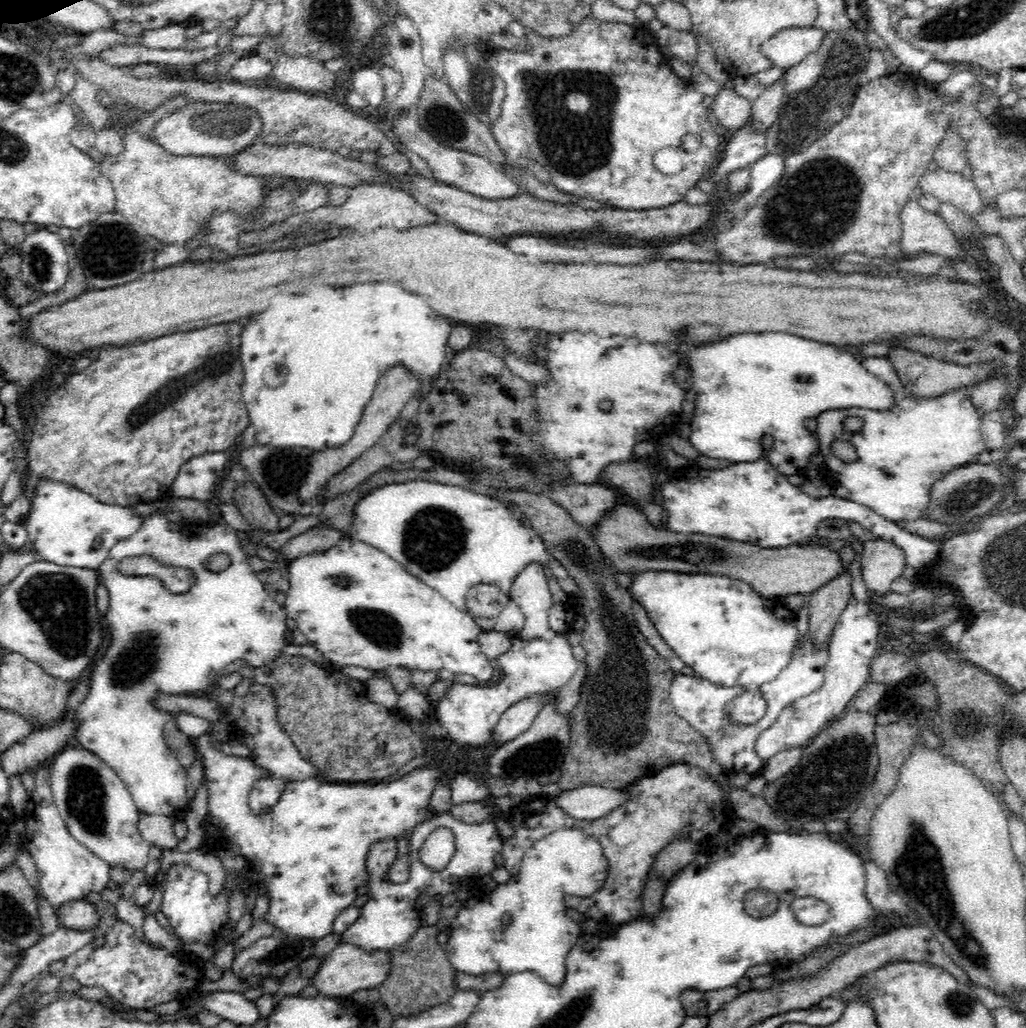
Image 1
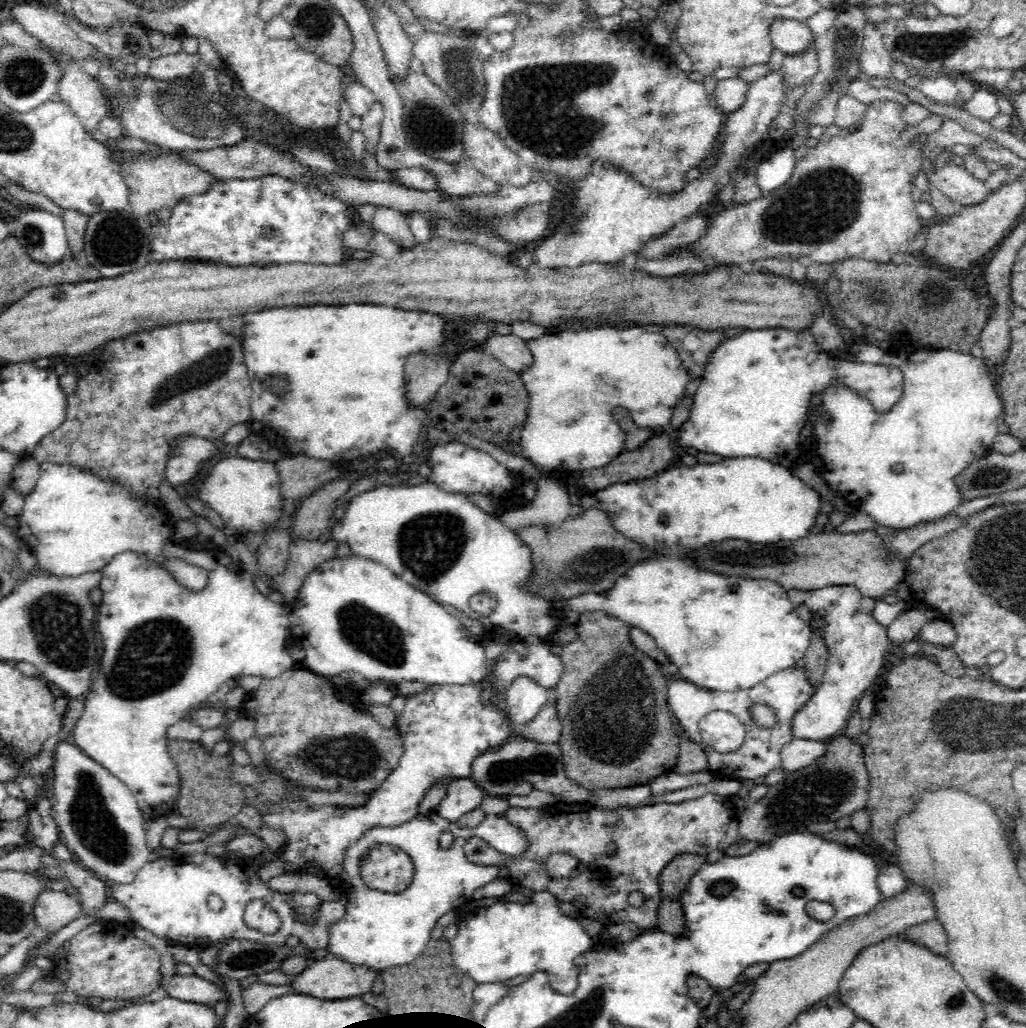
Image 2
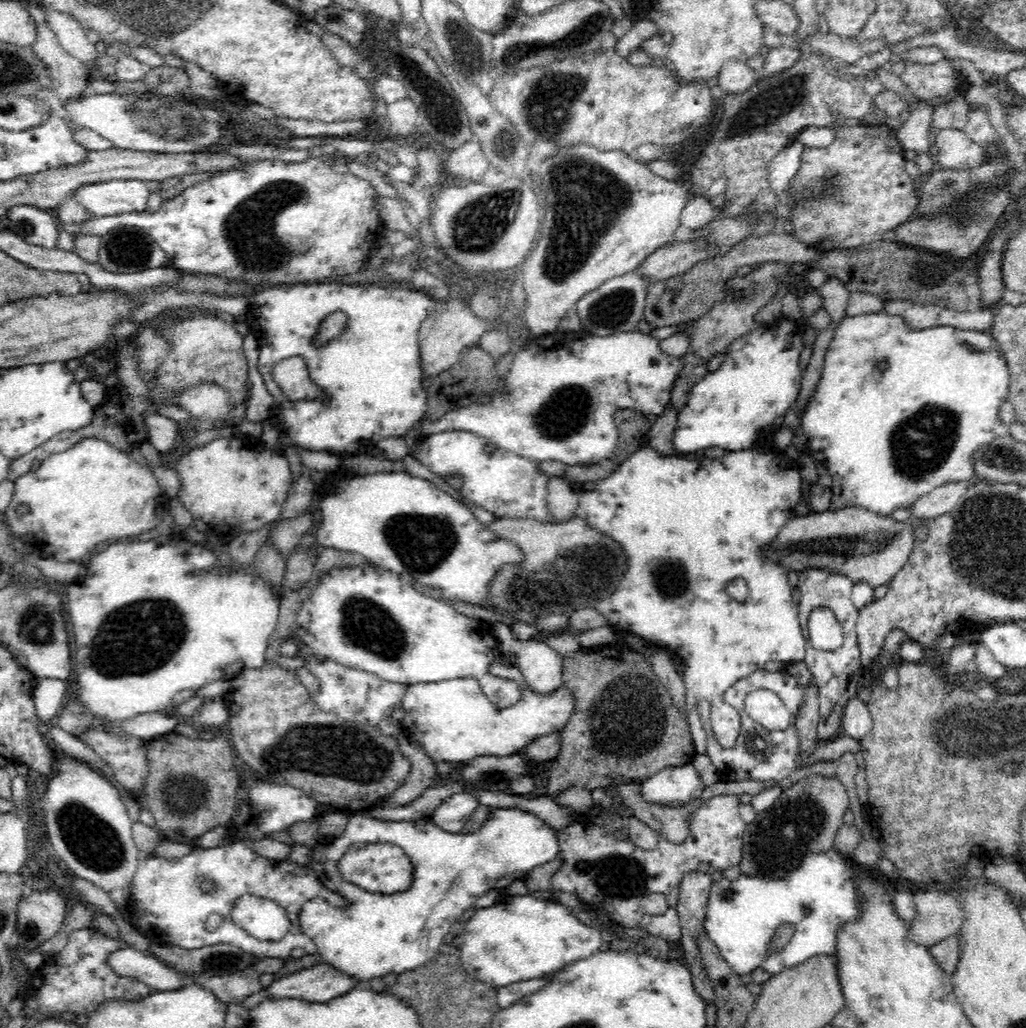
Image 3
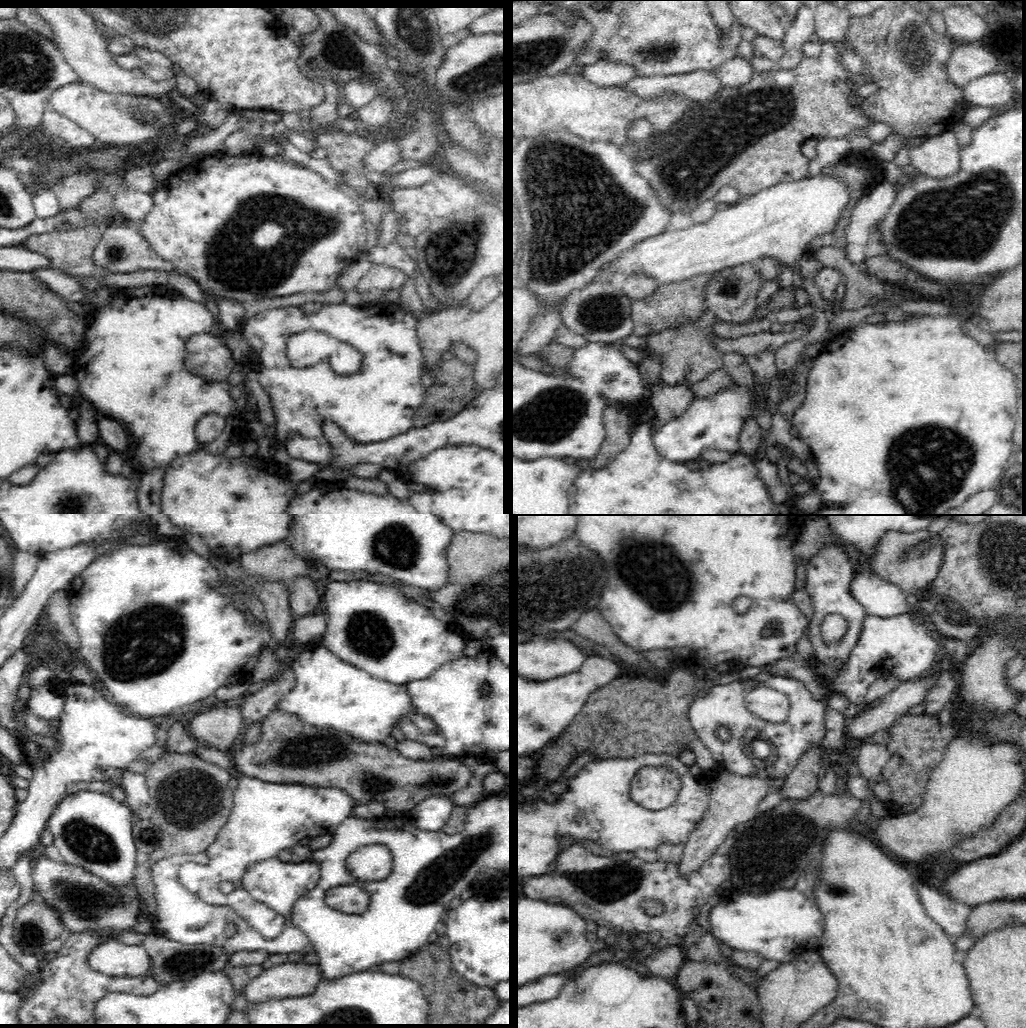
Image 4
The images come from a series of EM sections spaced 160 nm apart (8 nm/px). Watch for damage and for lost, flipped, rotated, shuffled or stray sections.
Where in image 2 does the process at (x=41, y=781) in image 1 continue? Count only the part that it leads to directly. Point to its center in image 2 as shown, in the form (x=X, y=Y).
(x=43, y=832)

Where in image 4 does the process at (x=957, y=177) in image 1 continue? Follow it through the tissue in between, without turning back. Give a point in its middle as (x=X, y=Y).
(x=939, y=157)

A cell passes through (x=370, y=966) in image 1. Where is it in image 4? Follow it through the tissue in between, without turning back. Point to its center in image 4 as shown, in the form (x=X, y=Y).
(x=293, y=979)

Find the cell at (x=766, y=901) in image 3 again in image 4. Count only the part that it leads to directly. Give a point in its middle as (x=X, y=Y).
(x=779, y=926)

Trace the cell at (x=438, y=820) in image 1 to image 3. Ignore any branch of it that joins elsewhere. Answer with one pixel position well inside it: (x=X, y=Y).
(x=379, y=935)

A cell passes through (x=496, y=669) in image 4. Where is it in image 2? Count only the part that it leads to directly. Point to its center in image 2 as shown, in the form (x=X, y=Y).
(x=445, y=728)

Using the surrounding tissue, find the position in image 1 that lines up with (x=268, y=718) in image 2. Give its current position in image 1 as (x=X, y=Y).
(x=267, y=713)

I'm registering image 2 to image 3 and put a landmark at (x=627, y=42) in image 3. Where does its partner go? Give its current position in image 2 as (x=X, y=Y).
(x=625, y=42)

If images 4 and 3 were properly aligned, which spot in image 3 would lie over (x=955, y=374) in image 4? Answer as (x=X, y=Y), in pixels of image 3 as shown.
(x=955, y=347)

